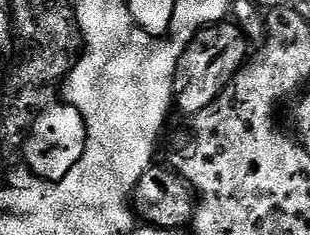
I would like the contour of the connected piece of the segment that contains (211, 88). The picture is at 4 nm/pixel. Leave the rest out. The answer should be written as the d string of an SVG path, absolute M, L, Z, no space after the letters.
M234 21L214 23L199 31L195 39L186 46L185 53L176 65L173 106L177 110L179 107L187 117L193 117L210 105L244 66L248 58L246 43L248 44L248 36Z

